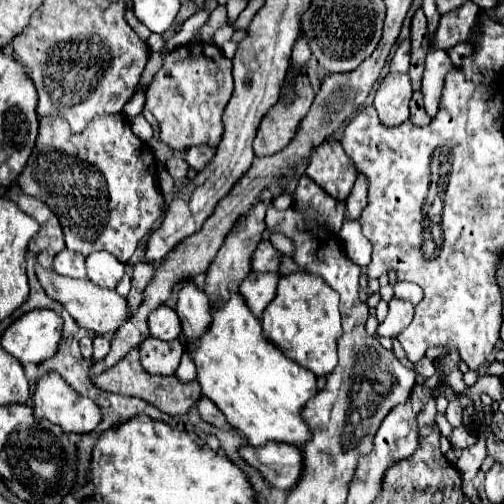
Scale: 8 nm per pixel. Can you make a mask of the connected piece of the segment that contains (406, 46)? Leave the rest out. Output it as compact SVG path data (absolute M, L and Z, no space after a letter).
M402 41L390 61L390 73L406 73L410 67L410 41Z

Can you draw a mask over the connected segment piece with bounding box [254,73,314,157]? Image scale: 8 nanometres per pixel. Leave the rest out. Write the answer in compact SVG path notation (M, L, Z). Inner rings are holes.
M298 73L294 83L296 83L294 101L290 105L284 105L282 101L278 101L260 121L260 127L254 139L254 153L258 157L272 155L284 149L284 145L288 145L288 141L294 137L298 123L308 113L314 101L312 85L304 73Z

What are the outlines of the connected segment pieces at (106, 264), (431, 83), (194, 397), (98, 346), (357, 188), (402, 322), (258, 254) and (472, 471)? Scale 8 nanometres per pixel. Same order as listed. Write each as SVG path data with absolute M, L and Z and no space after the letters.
M104 251L88 255L86 269L88 269L88 279L106 289L116 289L116 285L126 273L126 265L122 265L122 261Z
M430 49L426 57L426 71L422 79L422 95L424 95L424 107L430 113L430 117L436 115L440 97L442 97L442 87L446 75L454 71L454 63L450 61L448 53L444 49Z
M134 347L126 353L126 357L116 363L114 367L106 369L104 373L100 373L96 379L96 385L104 387L104 391L112 391L112 393L122 393L122 395L130 395L130 397L140 397L152 405L156 405L160 411L168 413L168 415L182 415L188 413L192 407L196 407L196 403L202 397L202 389L198 385L198 381L190 381L190 383L182 383L178 381L176 375L152 375L146 373L140 365L140 349Z
M94 337L94 361L100 361L110 351L110 339L108 337Z
M358 173L356 177L356 183L352 187L352 193L350 197L346 199L346 219L358 219L360 213L364 211L366 203L368 203L368 189L366 189L366 175Z
M394 297L388 303L388 317L386 317L384 323L380 323L378 335L396 339L400 335L400 331L410 325L412 317L414 317L414 305L406 303L406 301L400 301L400 299Z
M260 243L252 253L252 271L278 271L280 253L270 243Z
M478 437L476 445L472 445L472 447L468 447L468 449L462 451L462 455L460 455L460 459L458 459L456 465L458 465L458 471L460 471L460 475L462 475L464 481L472 481L472 477L478 473L478 469L480 469L480 465L482 465L482 461L484 461L486 455L488 455L486 443L480 437Z

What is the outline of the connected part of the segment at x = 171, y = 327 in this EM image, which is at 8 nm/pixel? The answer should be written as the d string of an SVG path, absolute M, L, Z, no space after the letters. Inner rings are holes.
M160 305L148 315L148 329L150 329L152 337L162 339L162 341L172 341L172 339L180 337L180 333L182 333L180 319L178 319L176 311L168 305Z

